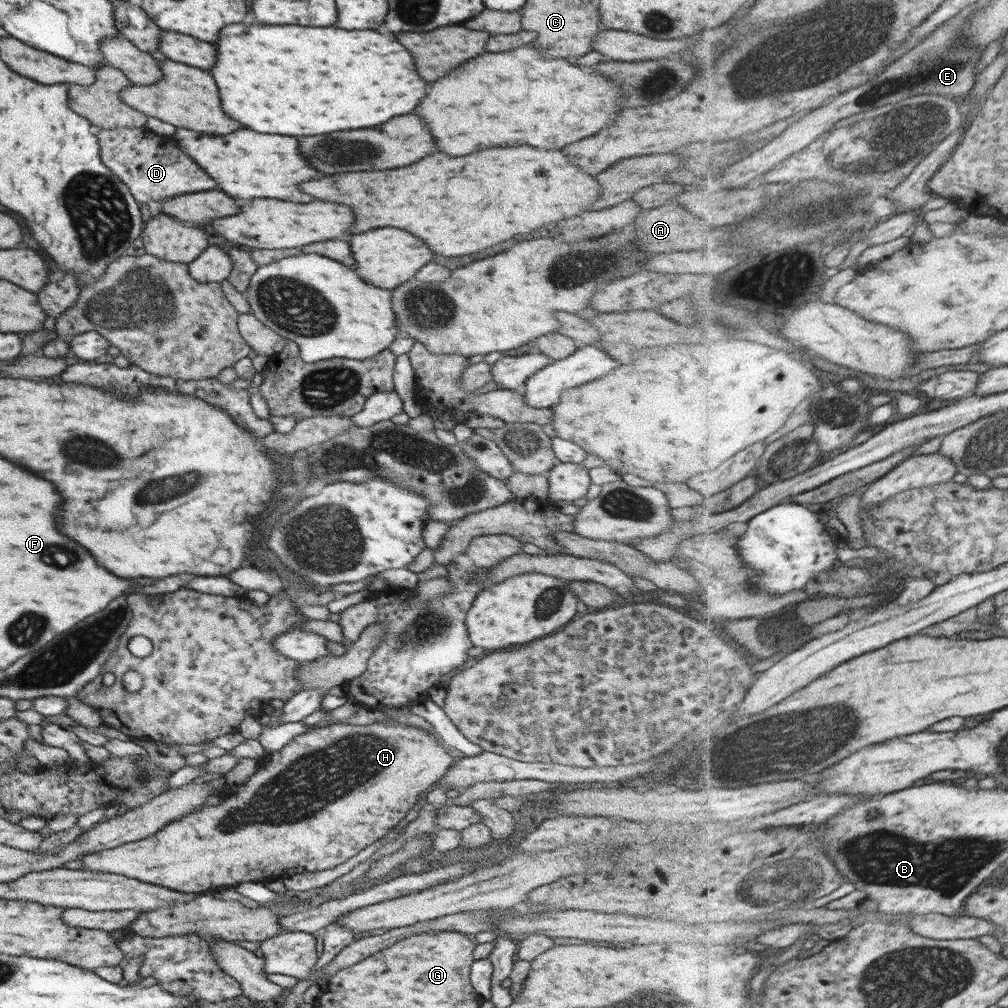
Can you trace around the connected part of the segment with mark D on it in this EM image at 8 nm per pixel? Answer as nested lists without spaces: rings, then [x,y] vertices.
[[[143,126],[95,129],[94,133],[103,166],[123,182],[138,204],[148,200],[161,203],[175,195],[215,188],[209,174],[205,174],[187,154],[181,154],[181,150],[177,150],[173,142],[167,142],[163,135],[152,133]]]

